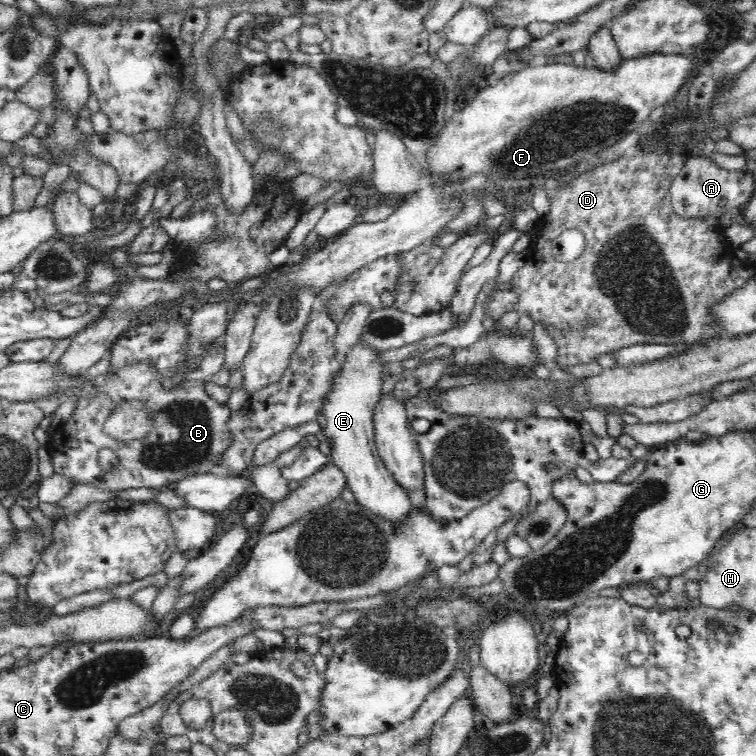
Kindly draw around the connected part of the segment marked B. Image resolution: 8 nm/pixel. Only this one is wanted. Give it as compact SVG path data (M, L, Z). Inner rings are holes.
M150 364L126 366L126 370L109 370L103 376L95 378L96 387L101 395L99 399L78 400L71 417L48 434L45 455L50 458L53 470L71 478L74 482L92 485L102 491L119 491L131 488L166 488L176 480L182 480L192 474L208 474L220 460L220 454L230 446L230 431L226 429L231 410L227 403L220 403L208 396L205 382L198 375L180 382L174 388L164 388L157 380L157 371ZM138 401L146 405L146 417L152 428L144 438L134 440L116 440L105 431L107 418L121 409L124 403ZM102 449L112 449L119 458L118 470L107 475L100 468L98 458Z

